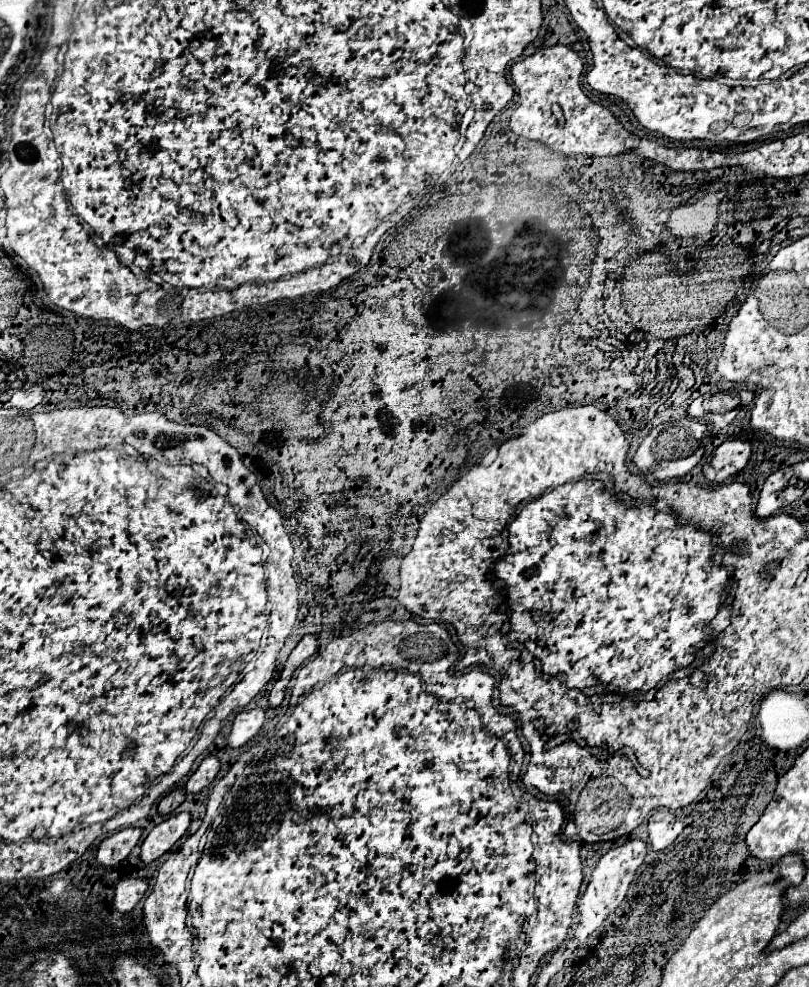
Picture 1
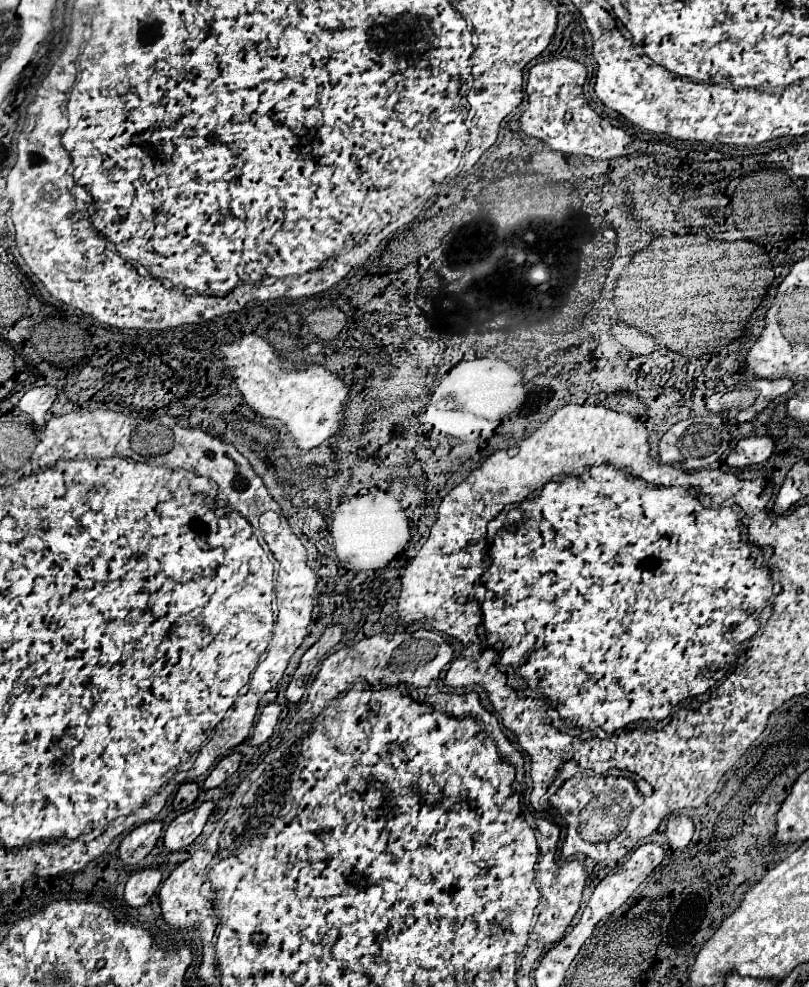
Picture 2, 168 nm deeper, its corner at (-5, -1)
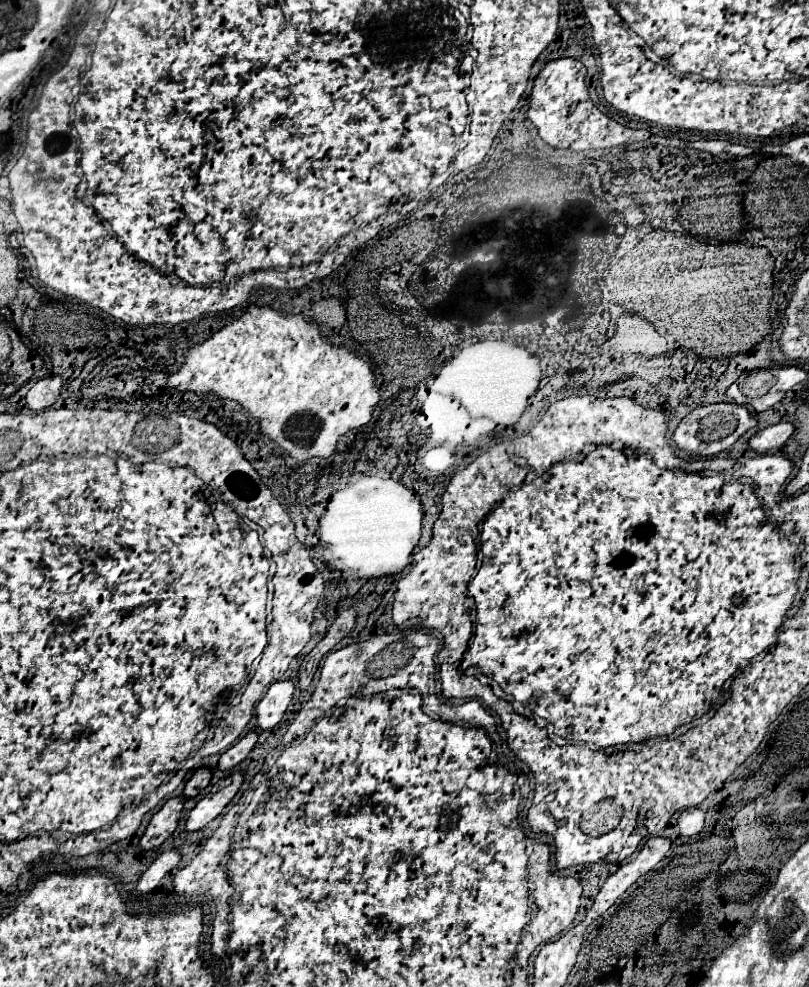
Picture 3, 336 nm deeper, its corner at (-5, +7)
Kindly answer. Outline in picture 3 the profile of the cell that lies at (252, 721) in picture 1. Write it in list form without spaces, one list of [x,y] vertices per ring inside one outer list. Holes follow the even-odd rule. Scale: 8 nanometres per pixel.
[[[290,680],[274,682],[268,688],[266,696],[258,702],[258,708],[256,708],[256,712],[258,712],[258,728],[260,730],[274,728],[282,720],[288,704],[292,702],[292,696],[294,696],[294,684]]]

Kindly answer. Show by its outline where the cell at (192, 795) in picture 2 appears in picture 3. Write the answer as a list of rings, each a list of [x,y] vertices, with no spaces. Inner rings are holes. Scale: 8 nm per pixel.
[[[198,768],[192,778],[186,782],[186,788],[184,788],[184,796],[186,798],[194,798],[198,796],[212,780],[212,770],[210,768]]]

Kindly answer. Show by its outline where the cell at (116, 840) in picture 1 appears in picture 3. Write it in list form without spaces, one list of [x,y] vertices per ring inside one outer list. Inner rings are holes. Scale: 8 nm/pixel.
[[[184,796],[182,800],[180,798],[170,798],[150,820],[144,836],[140,838],[140,846],[144,850],[150,850],[150,848],[158,848],[170,834],[174,834],[176,826],[178,826],[178,820],[180,820],[180,814],[182,814],[182,808],[184,808]]]

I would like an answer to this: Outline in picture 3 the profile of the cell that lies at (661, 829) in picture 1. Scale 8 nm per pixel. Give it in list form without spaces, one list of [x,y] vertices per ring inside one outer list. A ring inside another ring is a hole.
[[[688,808],[678,818],[678,828],[684,836],[694,836],[704,828],[704,810],[700,808]]]

